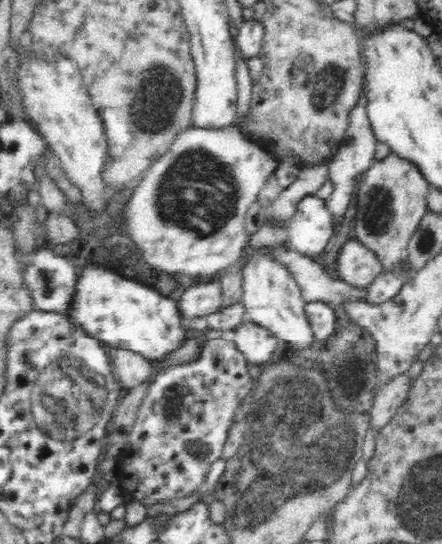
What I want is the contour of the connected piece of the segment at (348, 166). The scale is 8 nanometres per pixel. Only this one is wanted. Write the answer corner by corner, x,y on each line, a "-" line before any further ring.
365,93
361,96
357,108
350,114
350,125
347,130
347,140
343,142
343,146
336,152
335,158
331,159
329,165
330,181
333,184
334,189
327,200
326,208
332,213
334,218
334,229
340,225
342,218
348,210
348,206
352,201
352,193
357,185
357,182
361,179
361,176
372,166
375,161
374,154
378,141
375,139
371,129
371,123
369,123
369,117
366,113
367,98

